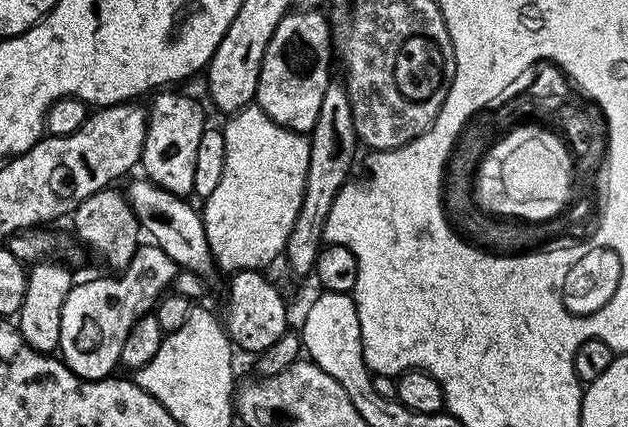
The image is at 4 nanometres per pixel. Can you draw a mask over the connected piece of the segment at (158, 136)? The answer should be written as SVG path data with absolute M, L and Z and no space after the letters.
M165 88L152 95L153 103L148 103L147 136L143 140L143 152L139 163L144 177L167 192L189 196L195 184L195 159L199 140L207 128L205 110L189 94L172 94Z

